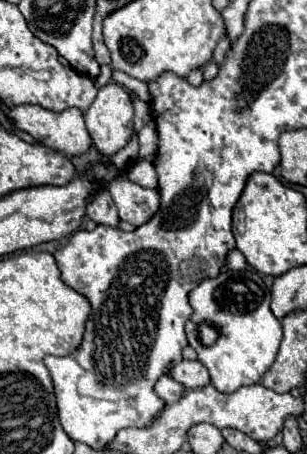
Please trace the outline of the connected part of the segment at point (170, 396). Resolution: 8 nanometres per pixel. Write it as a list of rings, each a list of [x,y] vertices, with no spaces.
[[[163,375],[163,377],[157,381],[155,391],[157,391],[157,395],[159,395],[167,405],[171,405],[171,403],[179,401],[179,397],[185,393],[185,387],[179,385],[175,379],[171,379],[169,375]]]

